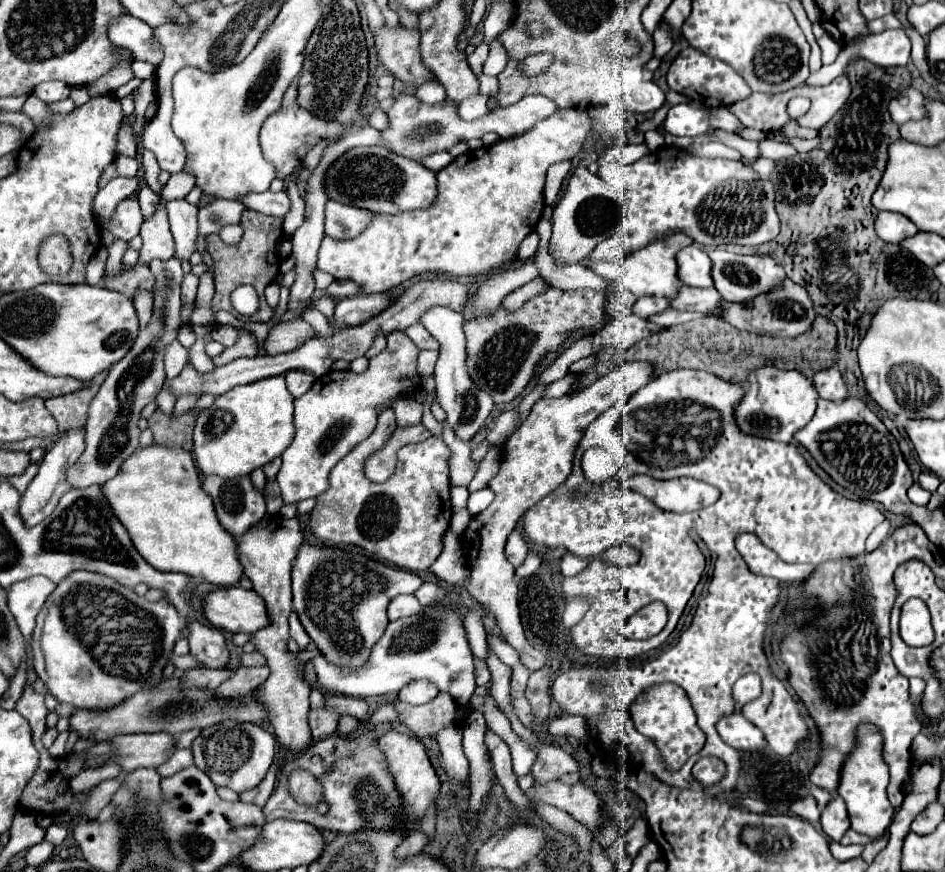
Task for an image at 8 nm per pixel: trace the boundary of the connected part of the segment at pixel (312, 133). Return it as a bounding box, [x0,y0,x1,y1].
[259,103,327,179]

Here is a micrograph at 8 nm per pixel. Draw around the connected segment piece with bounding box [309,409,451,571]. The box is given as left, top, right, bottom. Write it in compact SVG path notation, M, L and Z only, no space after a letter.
M385 409L379 423L363 443L359 443L329 475L329 491L317 497L317 505L309 515L309 525L319 543L357 545L375 553L381 561L407 569L429 569L443 549L443 533L449 527L449 457L451 451L439 437L405 445L399 451L395 475L385 483L373 483L363 475L363 461L383 447L396 428L394 411Z

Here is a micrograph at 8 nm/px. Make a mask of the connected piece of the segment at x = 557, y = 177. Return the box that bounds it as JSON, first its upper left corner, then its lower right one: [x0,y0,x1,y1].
[545,161,571,205]

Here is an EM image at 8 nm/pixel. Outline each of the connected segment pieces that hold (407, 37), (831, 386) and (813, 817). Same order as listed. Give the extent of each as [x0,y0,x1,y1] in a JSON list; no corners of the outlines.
[[375,27,433,87],[813,367,849,401],[789,796,820,824]]

